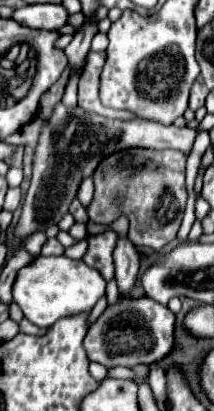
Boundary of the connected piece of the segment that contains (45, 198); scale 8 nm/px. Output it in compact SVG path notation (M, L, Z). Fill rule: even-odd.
M59 103L49 119L49 125L41 131L39 145L35 149L33 161L33 179L31 187L25 195L21 217L17 223L19 243L23 245L23 237L31 235L33 231L41 231L45 225L59 223L59 219L67 213L69 203L77 195L77 187L83 177L91 177L97 163L119 149L125 147L149 147L149 149L177 149L189 157L193 149L193 141L197 131L191 127L175 127L175 125L161 125L145 119L131 119L131 121L117 121L117 119L103 119L93 113L85 113L79 107L67 109Z

